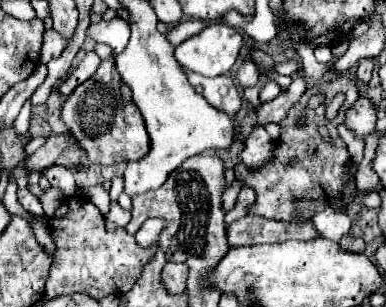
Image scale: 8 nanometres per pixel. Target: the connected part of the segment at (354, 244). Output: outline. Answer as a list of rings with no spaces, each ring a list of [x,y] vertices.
[[[345,236],[345,238],[339,242],[339,248],[343,248],[343,250],[349,250],[349,252],[363,252],[363,250],[365,250],[365,242],[363,242],[361,238]]]

